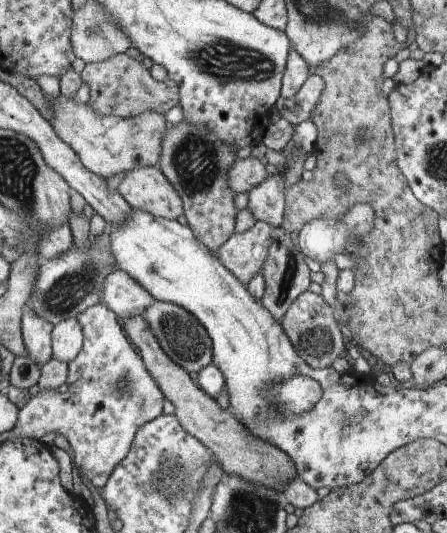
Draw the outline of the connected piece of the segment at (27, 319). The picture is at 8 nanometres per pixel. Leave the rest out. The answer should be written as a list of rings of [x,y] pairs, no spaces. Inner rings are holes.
[[[25,309],[22,317],[23,342],[27,355],[42,366],[53,357],[51,334],[54,326],[36,312]]]

